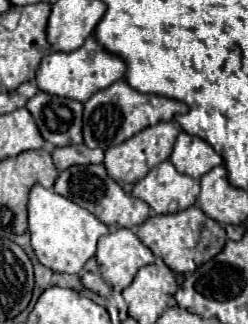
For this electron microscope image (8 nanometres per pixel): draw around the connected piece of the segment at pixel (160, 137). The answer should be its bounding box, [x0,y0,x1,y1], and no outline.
[104,122,180,186]

